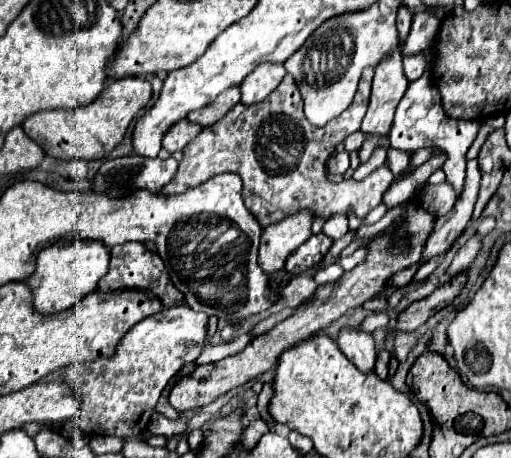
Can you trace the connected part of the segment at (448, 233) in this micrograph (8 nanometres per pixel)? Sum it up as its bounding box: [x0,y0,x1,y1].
[423,159,481,259]

